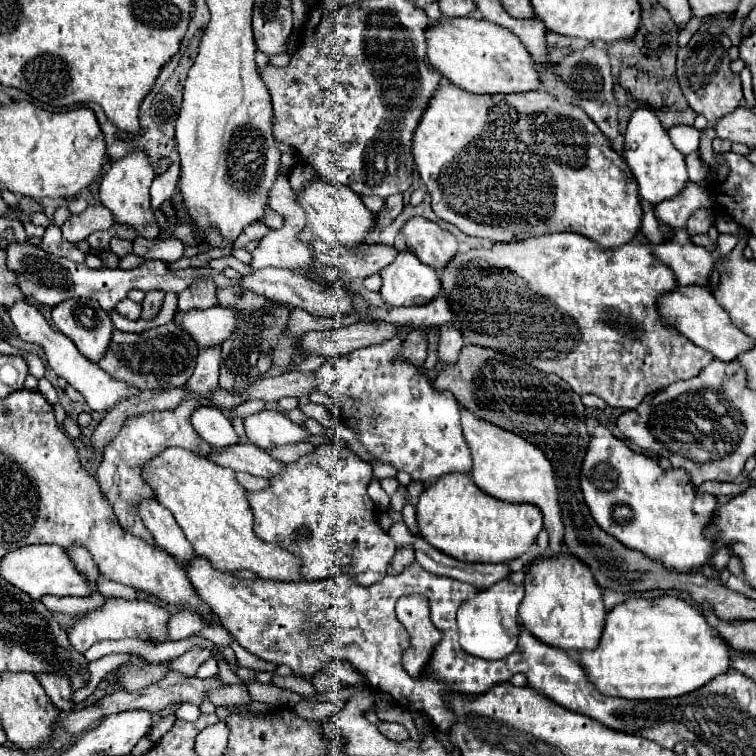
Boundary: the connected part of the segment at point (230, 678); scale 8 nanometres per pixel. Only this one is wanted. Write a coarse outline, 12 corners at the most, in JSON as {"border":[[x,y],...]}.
{"border":[[218,658],[219,677],[227,684],[240,684],[229,664]]}

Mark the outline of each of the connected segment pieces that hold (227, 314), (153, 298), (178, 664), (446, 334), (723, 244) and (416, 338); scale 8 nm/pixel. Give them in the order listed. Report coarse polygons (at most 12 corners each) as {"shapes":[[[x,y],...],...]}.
{"shapes":[[[212,306],[176,312],[198,346],[222,344],[232,336],[238,314]],[[146,292],[142,320],[154,320],[162,308],[164,292]],[[192,648],[172,660],[172,670],[192,678],[212,650]],[[440,326],[440,362],[456,362],[464,340],[452,326]],[[730,234],[718,236],[718,252],[728,254],[738,238]],[[426,330],[406,336],[404,356],[424,366],[428,354]]]}

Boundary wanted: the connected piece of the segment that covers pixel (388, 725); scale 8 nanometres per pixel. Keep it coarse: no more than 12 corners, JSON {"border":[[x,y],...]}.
{"border":[[378,722],[388,740],[402,742],[408,738],[406,728],[394,722]]}

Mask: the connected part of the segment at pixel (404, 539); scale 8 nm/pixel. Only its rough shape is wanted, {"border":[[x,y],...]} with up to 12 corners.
{"border":[[394,522],[390,536],[398,546],[410,544],[410,530]]}

